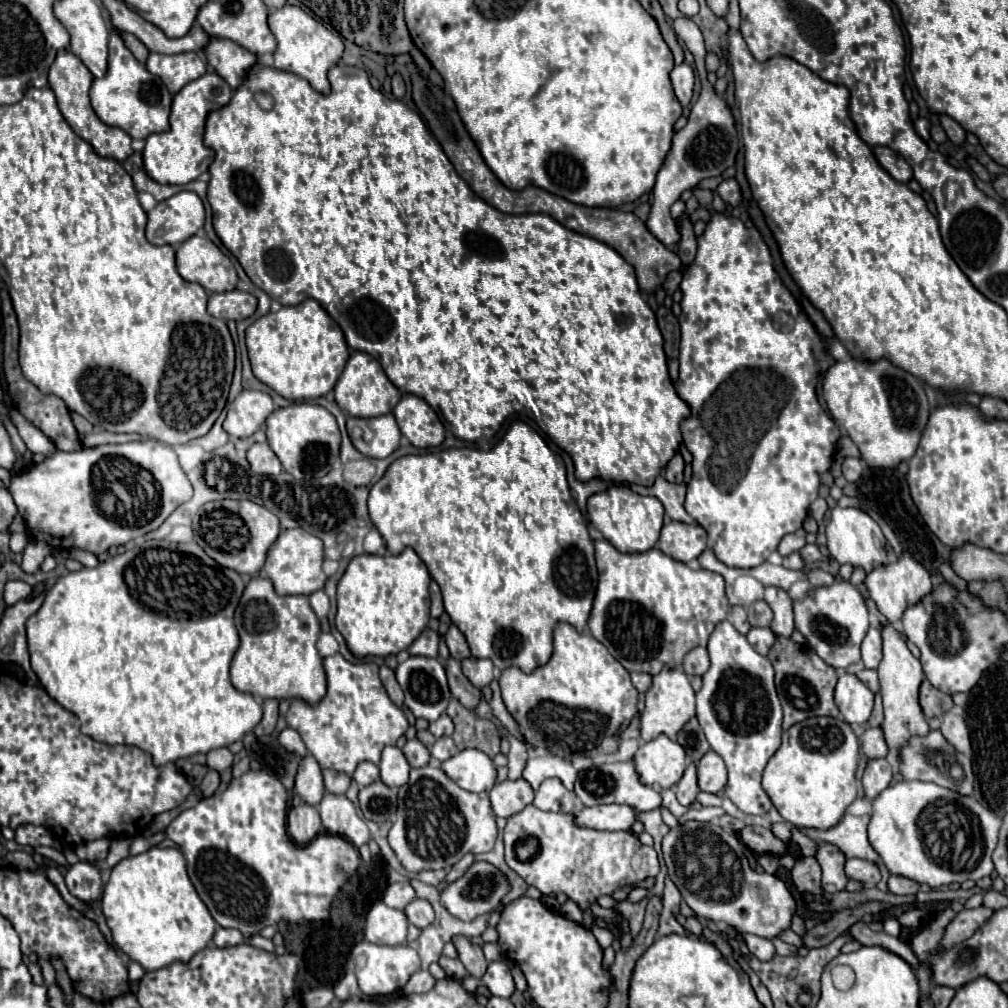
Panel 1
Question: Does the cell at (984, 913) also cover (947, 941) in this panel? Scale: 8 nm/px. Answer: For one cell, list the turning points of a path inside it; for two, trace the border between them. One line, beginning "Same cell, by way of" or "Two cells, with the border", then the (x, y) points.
Same cell, by way of (969, 920), (964, 927)

